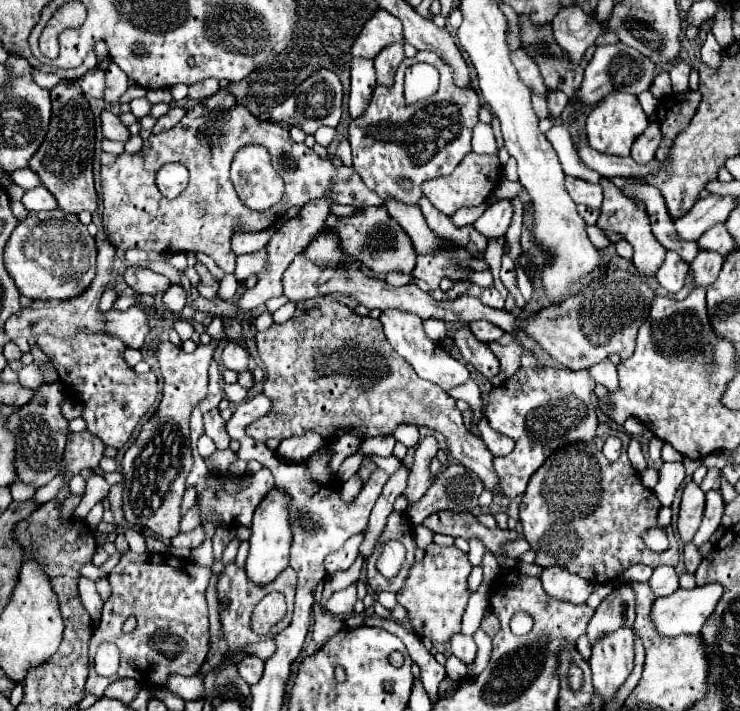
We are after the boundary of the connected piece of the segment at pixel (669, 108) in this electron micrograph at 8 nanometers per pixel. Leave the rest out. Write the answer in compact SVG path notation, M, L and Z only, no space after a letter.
M684 92L684 94L672 94L660 100L658 104L658 124L662 130L662 142L656 152L658 160L664 160L666 154L670 152L670 146L674 138L690 124L702 96L700 92Z

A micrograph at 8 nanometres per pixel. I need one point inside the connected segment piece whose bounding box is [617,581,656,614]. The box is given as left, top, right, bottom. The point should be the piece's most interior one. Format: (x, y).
(645, 597)

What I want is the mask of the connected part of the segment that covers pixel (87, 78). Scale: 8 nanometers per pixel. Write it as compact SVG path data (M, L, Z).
M94 68L94 70L86 72L78 80L78 84L80 84L80 88L86 96L92 96L92 98L98 98L98 100L104 98L104 70Z

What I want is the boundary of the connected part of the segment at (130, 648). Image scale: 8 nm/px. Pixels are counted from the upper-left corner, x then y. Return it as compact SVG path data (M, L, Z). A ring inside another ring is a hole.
M126 552L120 560L120 564L110 572L110 586L112 594L108 598L106 612L102 610L102 622L100 628L94 632L89 643L89 675L86 682L88 694L100 694L102 692L102 678L94 669L94 654L96 648L102 642L114 642L120 650L120 670L108 678L108 682L116 682L120 678L134 678L142 688L164 688L170 674L182 674L182 676L194 676L200 666L206 660L208 654L209 638L209 614L206 608L206 586L212 572L204 566L198 566L194 562L186 562L180 558L172 558L168 554L134 554ZM134 616L138 620L134 632L126 634L122 632L122 624L126 618Z

